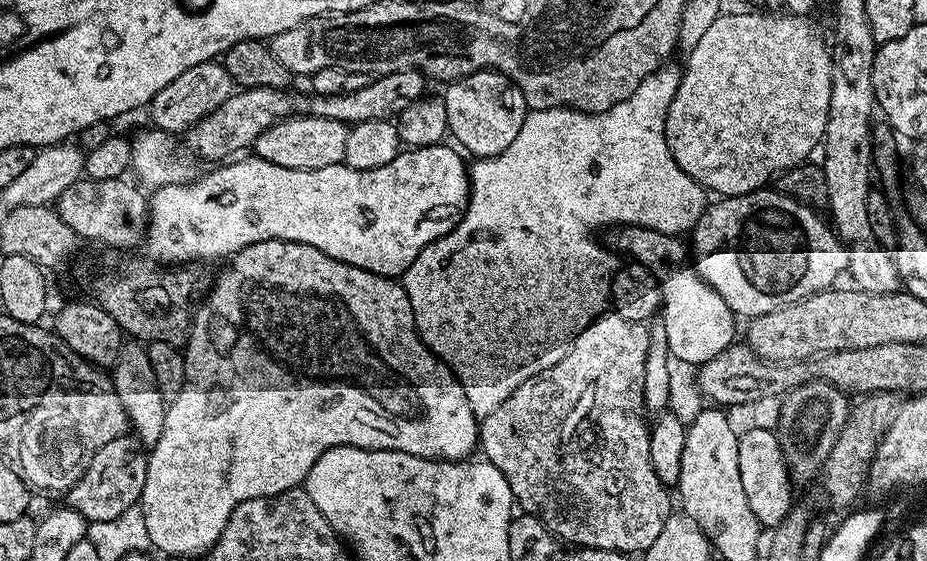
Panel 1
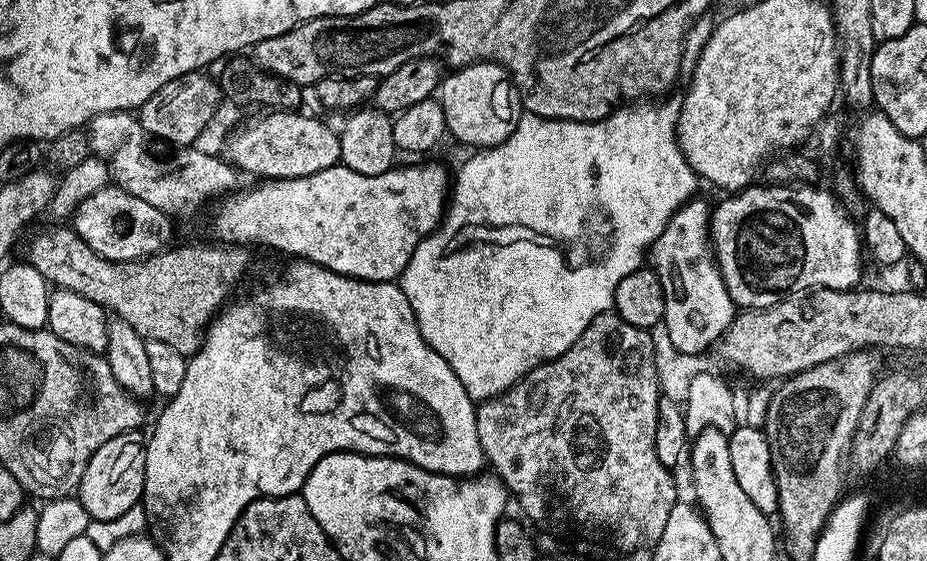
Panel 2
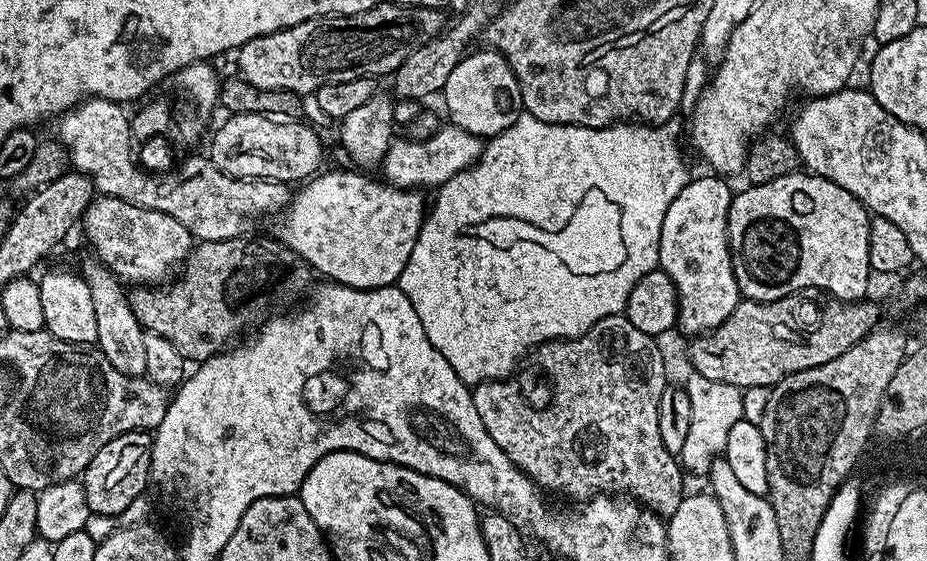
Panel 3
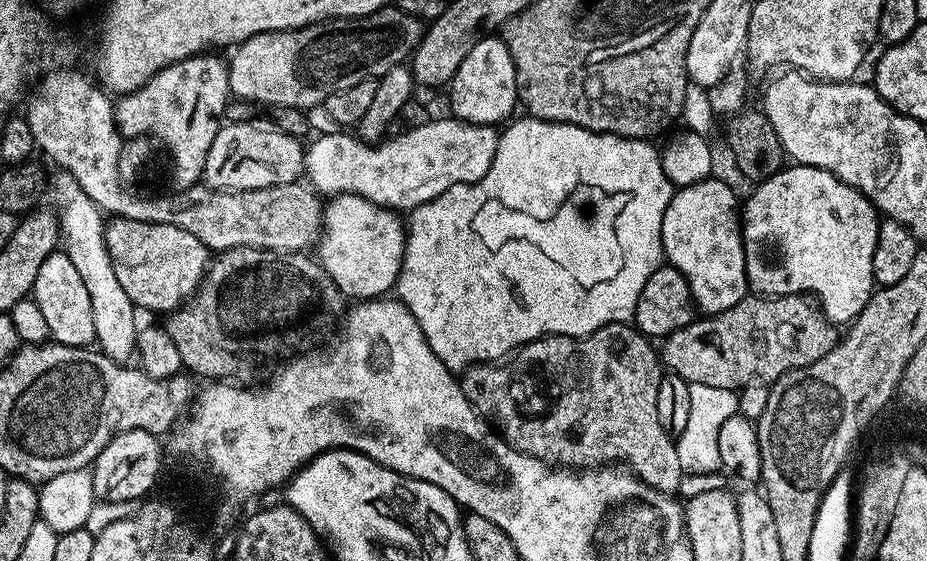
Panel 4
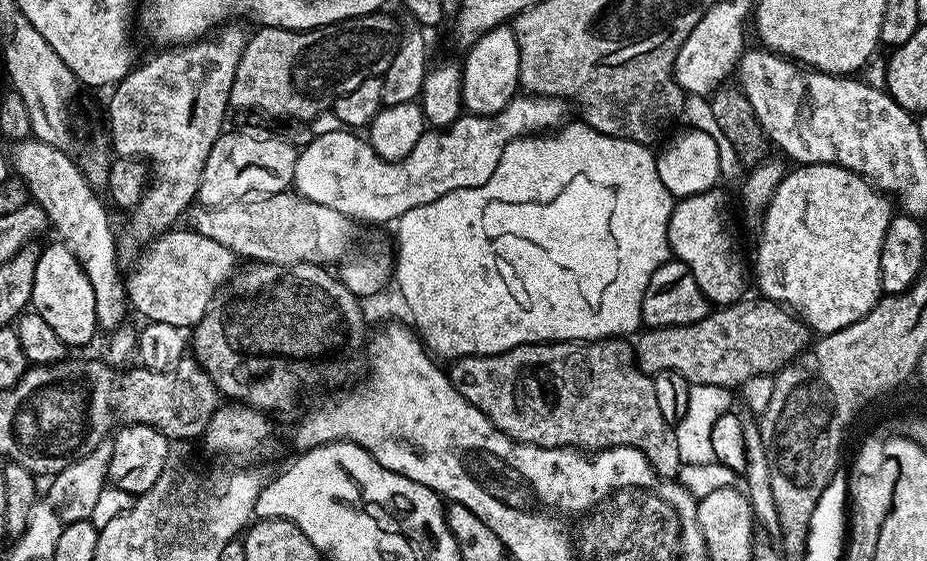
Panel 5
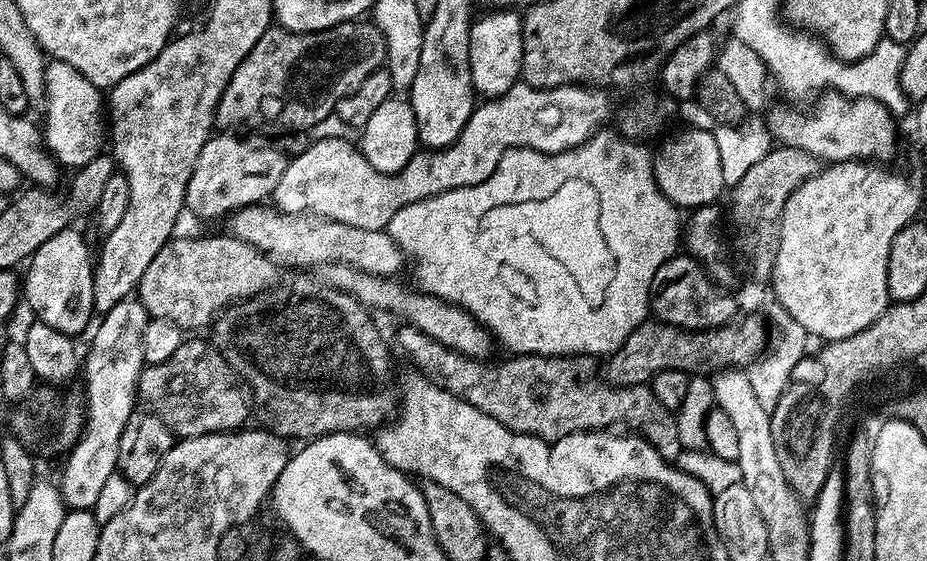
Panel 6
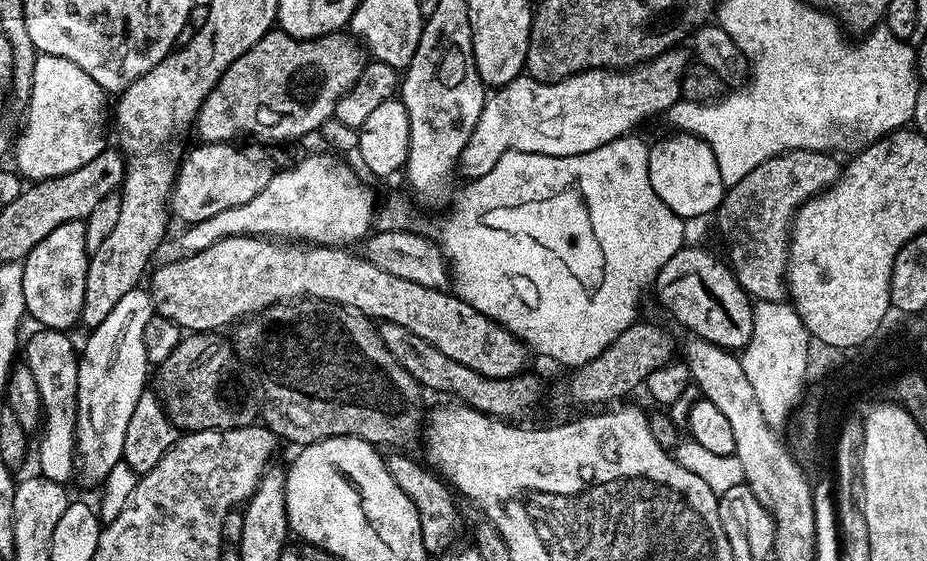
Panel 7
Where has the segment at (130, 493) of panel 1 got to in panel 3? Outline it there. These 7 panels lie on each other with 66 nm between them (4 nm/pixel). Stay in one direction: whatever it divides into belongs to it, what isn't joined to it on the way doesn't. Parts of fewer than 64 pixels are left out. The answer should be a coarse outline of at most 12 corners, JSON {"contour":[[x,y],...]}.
{"contour":[[152,436],[102,446],[82,477],[89,513],[120,515],[150,484]]}

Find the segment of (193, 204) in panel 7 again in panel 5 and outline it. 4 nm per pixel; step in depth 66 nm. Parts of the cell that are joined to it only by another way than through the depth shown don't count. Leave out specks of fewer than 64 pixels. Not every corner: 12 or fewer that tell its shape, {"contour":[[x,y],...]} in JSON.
{"contour":[[228,130],[202,170],[213,208],[291,189],[298,149]]}

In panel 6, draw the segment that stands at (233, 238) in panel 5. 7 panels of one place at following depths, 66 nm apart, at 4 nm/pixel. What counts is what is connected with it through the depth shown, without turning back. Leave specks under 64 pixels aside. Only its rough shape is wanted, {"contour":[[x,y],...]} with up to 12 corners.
{"contour":[[263,203],[227,217],[231,236],[280,266],[339,262],[399,277],[386,230],[281,212]]}

